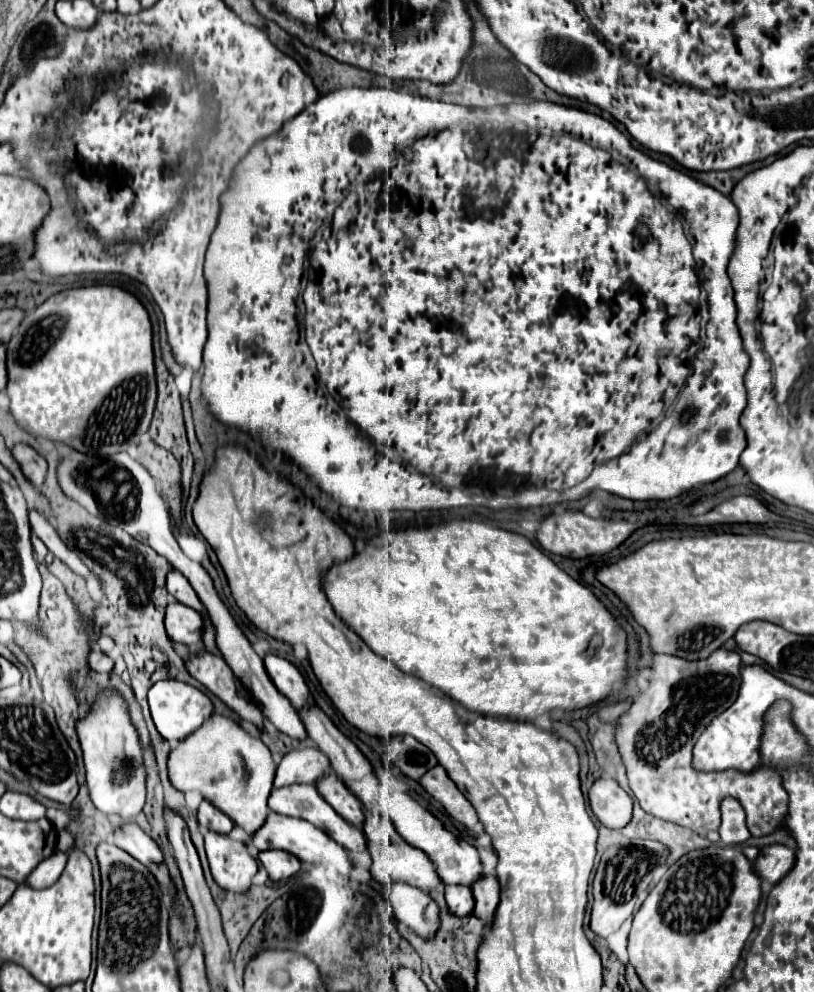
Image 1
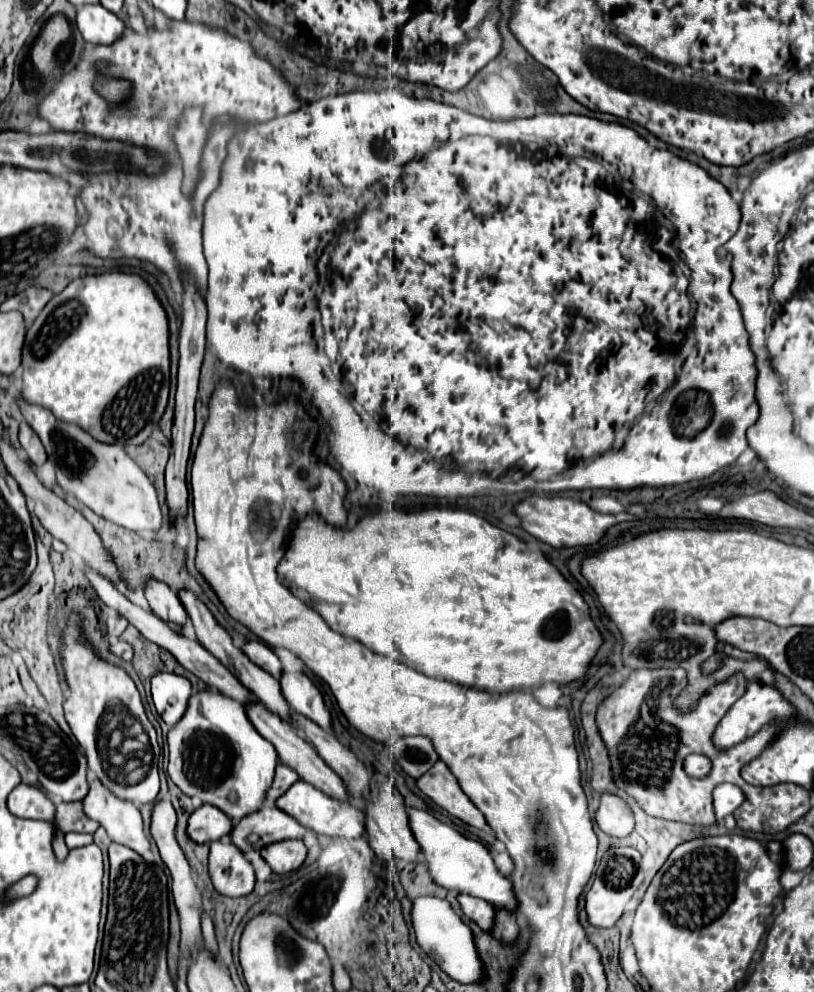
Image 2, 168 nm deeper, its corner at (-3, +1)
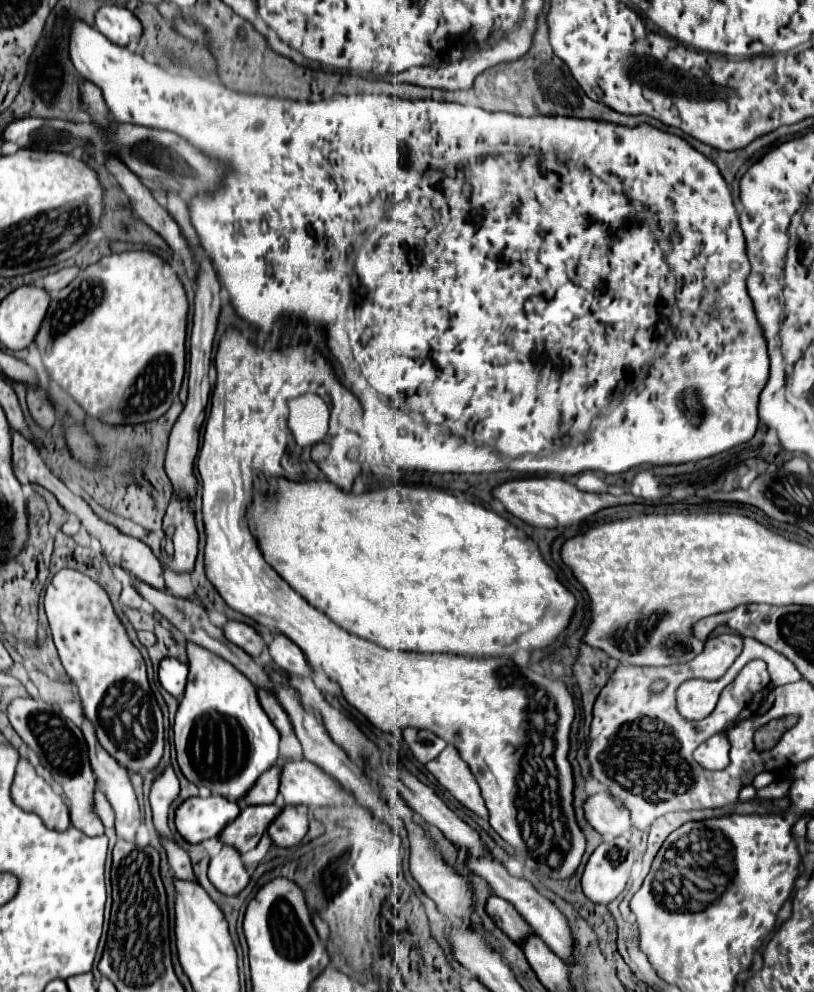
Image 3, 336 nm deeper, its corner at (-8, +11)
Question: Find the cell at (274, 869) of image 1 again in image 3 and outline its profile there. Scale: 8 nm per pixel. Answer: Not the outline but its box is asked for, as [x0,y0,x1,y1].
[268,808,308,848]

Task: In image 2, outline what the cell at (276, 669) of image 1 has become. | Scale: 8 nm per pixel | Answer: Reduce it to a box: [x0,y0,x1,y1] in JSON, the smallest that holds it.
[241,642,283,678]

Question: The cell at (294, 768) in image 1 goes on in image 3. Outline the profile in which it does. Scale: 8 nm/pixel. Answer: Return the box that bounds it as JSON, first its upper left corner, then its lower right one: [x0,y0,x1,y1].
[246,766,282,804]

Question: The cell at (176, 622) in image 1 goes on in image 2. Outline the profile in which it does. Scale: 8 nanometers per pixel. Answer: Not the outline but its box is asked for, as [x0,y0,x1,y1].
[143,578,187,626]

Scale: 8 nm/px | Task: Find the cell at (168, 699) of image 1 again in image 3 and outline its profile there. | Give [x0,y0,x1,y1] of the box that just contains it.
[158,658,188,698]

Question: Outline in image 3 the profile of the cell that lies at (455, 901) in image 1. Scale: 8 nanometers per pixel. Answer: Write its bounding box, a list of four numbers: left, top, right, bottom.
[486,896,532,944]

